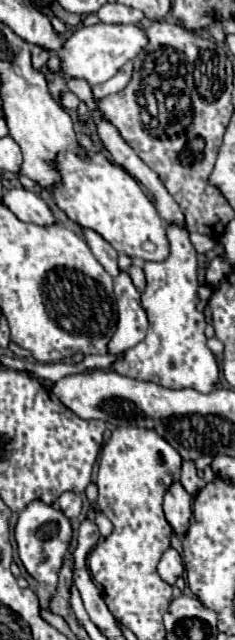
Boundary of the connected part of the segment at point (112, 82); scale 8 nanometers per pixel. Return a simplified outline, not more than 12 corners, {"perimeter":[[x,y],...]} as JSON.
{"perimeter":[[125,63],[115,77],[91,87],[95,99],[123,91],[133,63]]}

